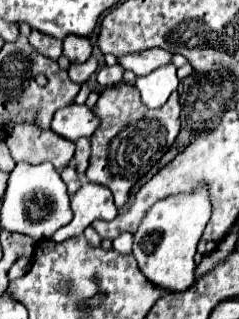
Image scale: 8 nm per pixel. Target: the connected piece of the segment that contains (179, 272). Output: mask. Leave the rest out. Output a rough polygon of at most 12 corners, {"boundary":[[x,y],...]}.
{"boundary":[[207,184],[159,200],[133,242],[147,280],[195,282]]}

